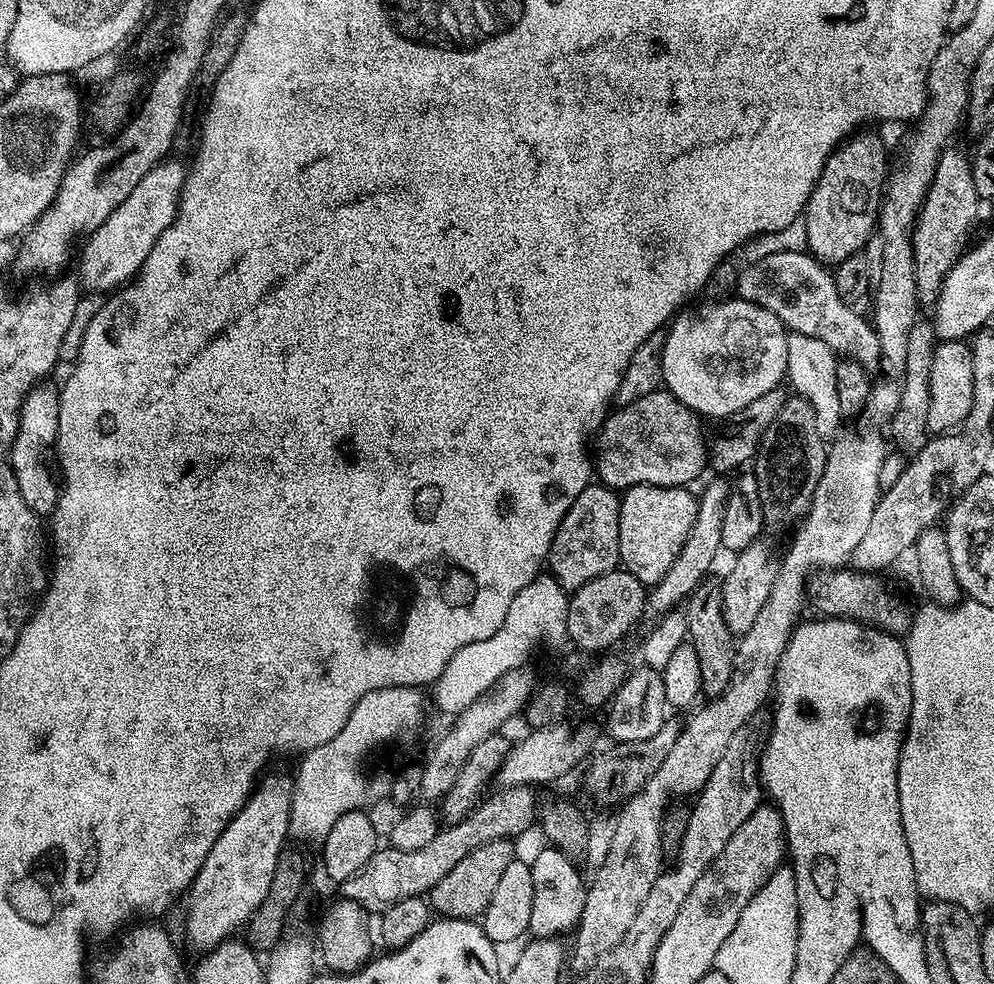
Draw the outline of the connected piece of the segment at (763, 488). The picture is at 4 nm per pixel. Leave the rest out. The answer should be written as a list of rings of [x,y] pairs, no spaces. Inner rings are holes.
[[[789,395],[782,410],[778,410],[778,418],[770,422],[770,430],[766,430],[760,439],[760,448],[756,451],[754,461],[754,475],[758,482],[758,498],[762,498],[765,525],[795,525],[808,515],[808,507],[812,505],[814,490],[822,478],[827,457],[826,440],[815,429],[814,410],[810,402],[800,395]]]

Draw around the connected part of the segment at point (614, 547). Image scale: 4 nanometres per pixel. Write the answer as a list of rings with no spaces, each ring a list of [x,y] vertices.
[[[592,482],[574,498],[574,506],[566,510],[566,518],[562,518],[554,542],[550,542],[546,561],[547,571],[565,590],[581,588],[602,574],[617,571],[620,564],[620,502],[621,497],[613,489]]]

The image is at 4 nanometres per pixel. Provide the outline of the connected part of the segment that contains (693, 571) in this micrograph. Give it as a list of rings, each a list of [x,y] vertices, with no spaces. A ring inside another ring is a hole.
[[[712,478],[708,489],[699,493],[696,505],[694,526],[690,526],[690,534],[686,534],[686,542],[682,542],[682,550],[678,550],[678,558],[674,558],[670,570],[662,574],[662,578],[651,585],[646,592],[646,608],[649,613],[656,612],[657,617],[668,612],[675,612],[691,596],[700,584],[709,579],[708,571],[716,560],[716,555],[722,552],[722,518],[724,517],[724,503],[728,500],[729,485],[723,484],[723,479]]]

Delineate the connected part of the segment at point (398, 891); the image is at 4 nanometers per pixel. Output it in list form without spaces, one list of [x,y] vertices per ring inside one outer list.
[[[531,787],[505,788],[499,794],[501,796],[492,797],[488,804],[481,803],[469,812],[461,824],[450,824],[437,831],[436,837],[426,842],[422,849],[413,853],[377,855],[374,867],[380,871],[380,876],[372,876],[360,884],[365,898],[368,899],[367,907],[386,910],[406,898],[423,897],[431,893],[432,888],[438,886],[478,846],[486,846],[495,840],[517,838],[531,824],[533,827],[536,799]]]

